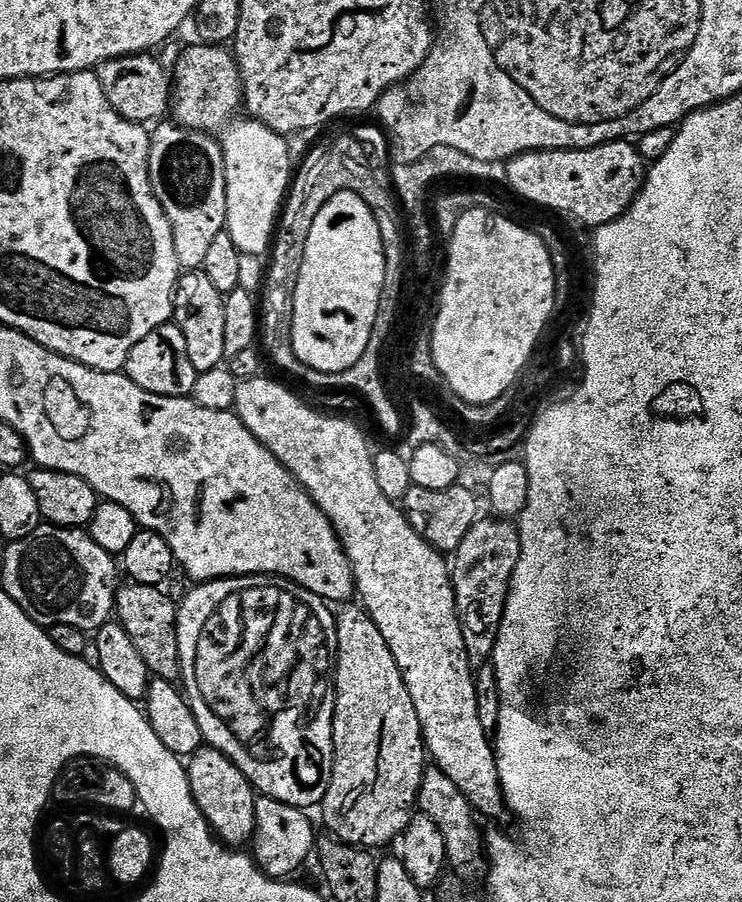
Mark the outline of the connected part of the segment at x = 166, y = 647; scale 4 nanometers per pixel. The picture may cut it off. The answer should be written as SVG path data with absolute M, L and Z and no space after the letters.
M128 582L128 585L117 587L116 590L116 607L114 609L115 619L126 630L126 634L130 634L130 642L134 642L134 647L137 648L138 654L142 654L142 662L146 662L149 673L157 680L171 680L173 682L180 680L180 655L178 654L178 630L176 629L176 610L178 607L177 601L171 600L166 593L163 592L163 587L155 584L138 584L135 582Z

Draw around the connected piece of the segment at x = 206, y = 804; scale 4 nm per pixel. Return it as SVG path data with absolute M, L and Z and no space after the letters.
M201 747L195 756L187 761L188 781L194 794L194 802L198 802L198 810L206 818L206 822L215 832L216 837L230 848L239 849L247 845L256 834L256 802L258 793L251 782L223 756L216 748Z

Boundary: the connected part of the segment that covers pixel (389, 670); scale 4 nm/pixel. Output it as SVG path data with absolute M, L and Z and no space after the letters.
M348 602L336 612L336 705L334 706L334 762L330 786L322 805L324 824L329 833L355 848L377 850L392 839L403 837L418 808L418 797L426 767L426 749L414 698L406 690L402 670L382 638L382 630L374 626L370 614L356 602Z

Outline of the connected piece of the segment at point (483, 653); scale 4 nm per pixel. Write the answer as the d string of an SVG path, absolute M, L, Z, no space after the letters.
M481 518L474 526L470 526L470 534L462 538L462 546L458 546L450 560L462 642L466 642L466 658L474 670L489 667L498 634L502 630L508 592L512 588L514 570L520 557L519 527L508 518L491 519Z

